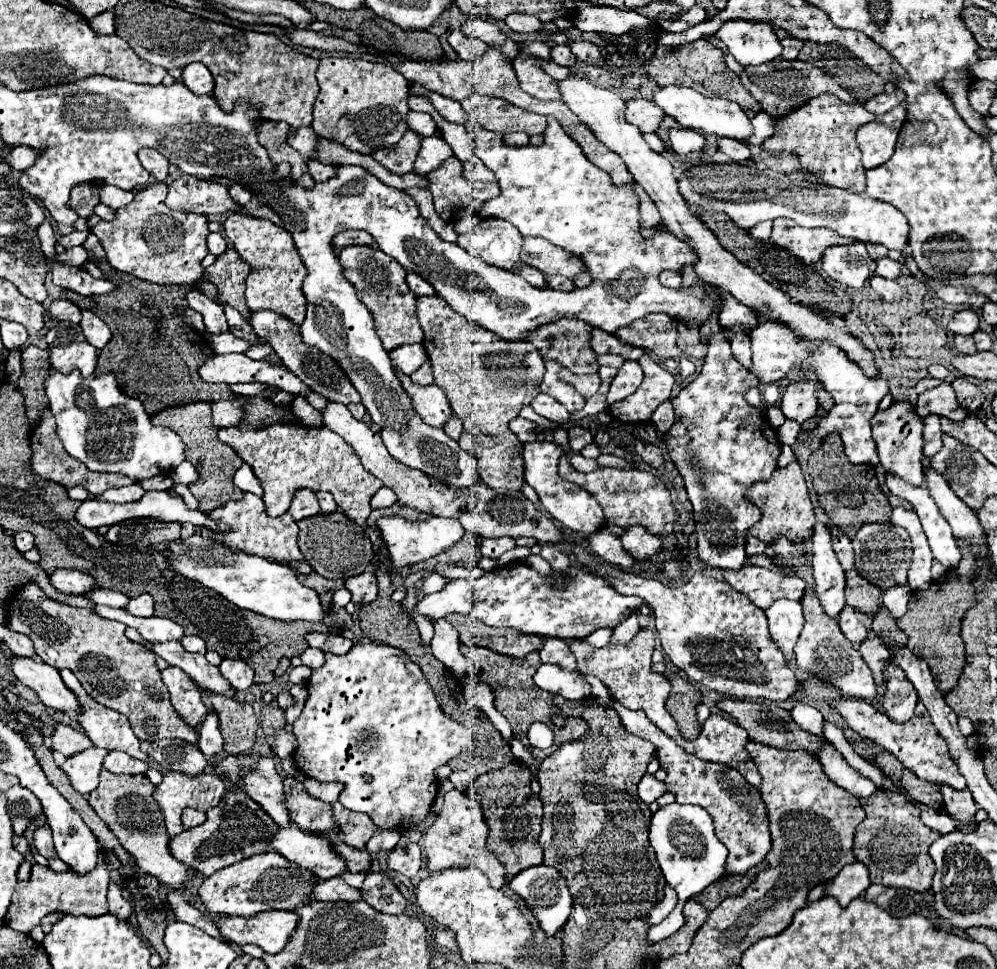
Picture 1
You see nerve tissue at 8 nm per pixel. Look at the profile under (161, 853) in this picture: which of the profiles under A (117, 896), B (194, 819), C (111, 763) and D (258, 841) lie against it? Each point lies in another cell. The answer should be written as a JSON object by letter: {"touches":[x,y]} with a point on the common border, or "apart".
{"A":"apart","B":"apart","C":{"touches":[122,773]},"D":{"touches":[179,859]}}

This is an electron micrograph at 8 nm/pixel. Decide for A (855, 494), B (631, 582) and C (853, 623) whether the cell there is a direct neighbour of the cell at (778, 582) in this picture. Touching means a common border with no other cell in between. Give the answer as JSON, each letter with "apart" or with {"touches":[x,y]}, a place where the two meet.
{"A":"apart","B":{"touches":[744,595]},"C":"apart"}

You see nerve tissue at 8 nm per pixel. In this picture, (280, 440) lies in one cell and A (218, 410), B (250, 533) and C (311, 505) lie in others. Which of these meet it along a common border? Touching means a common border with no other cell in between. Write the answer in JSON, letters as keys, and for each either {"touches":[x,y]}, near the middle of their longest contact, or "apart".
{"A":{"touches":[229,426]},"B":{"touches":[268,512]},"C":{"touches":[296,492]}}

